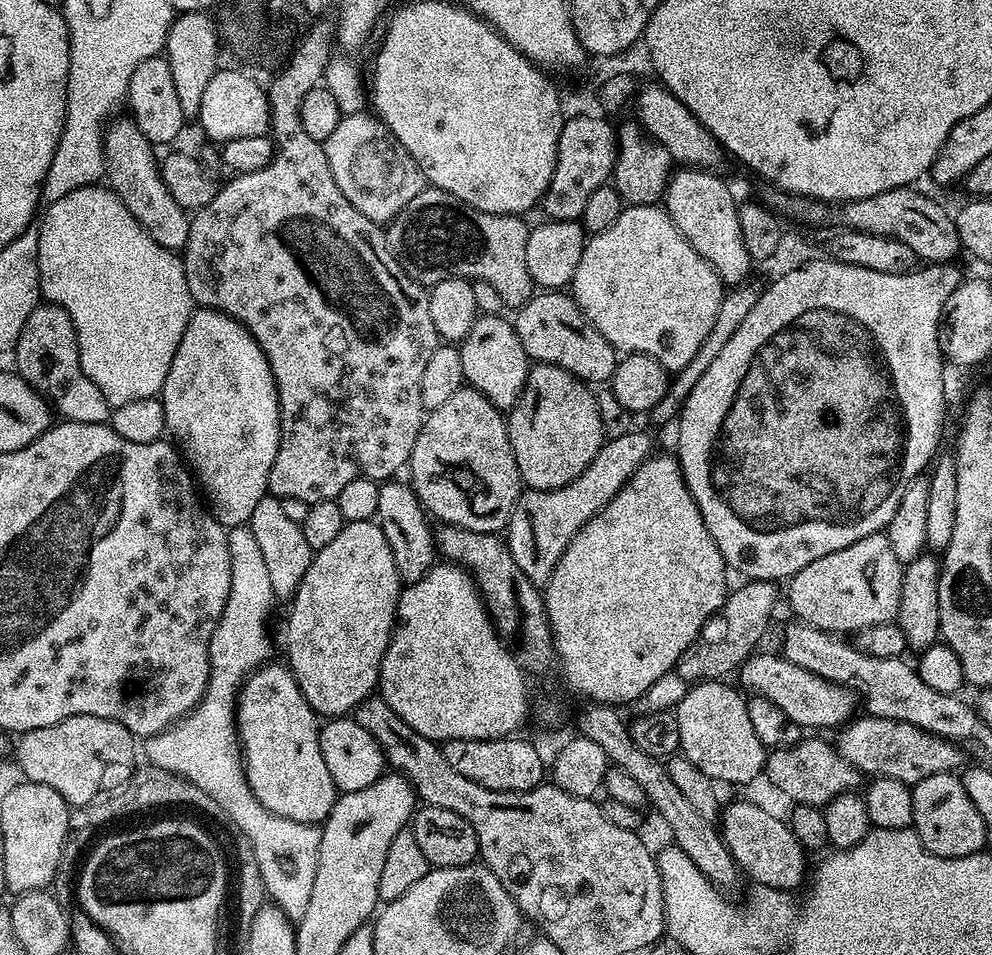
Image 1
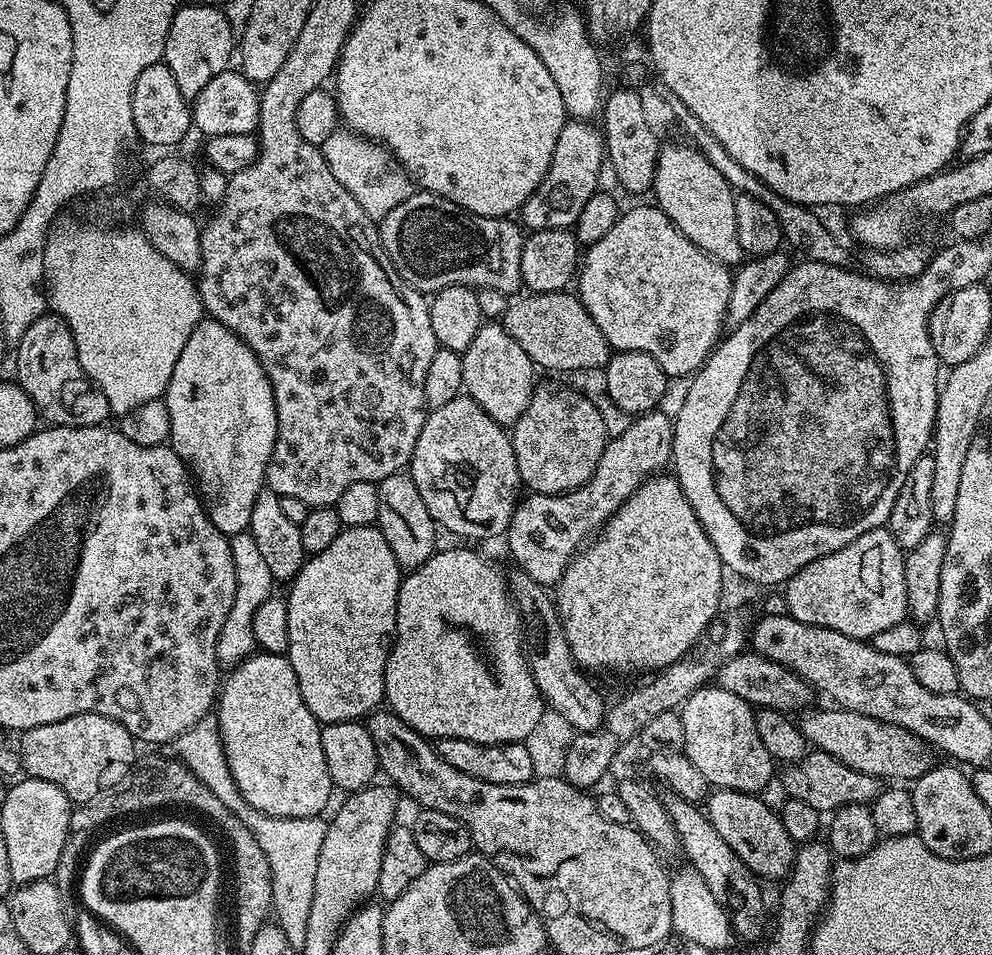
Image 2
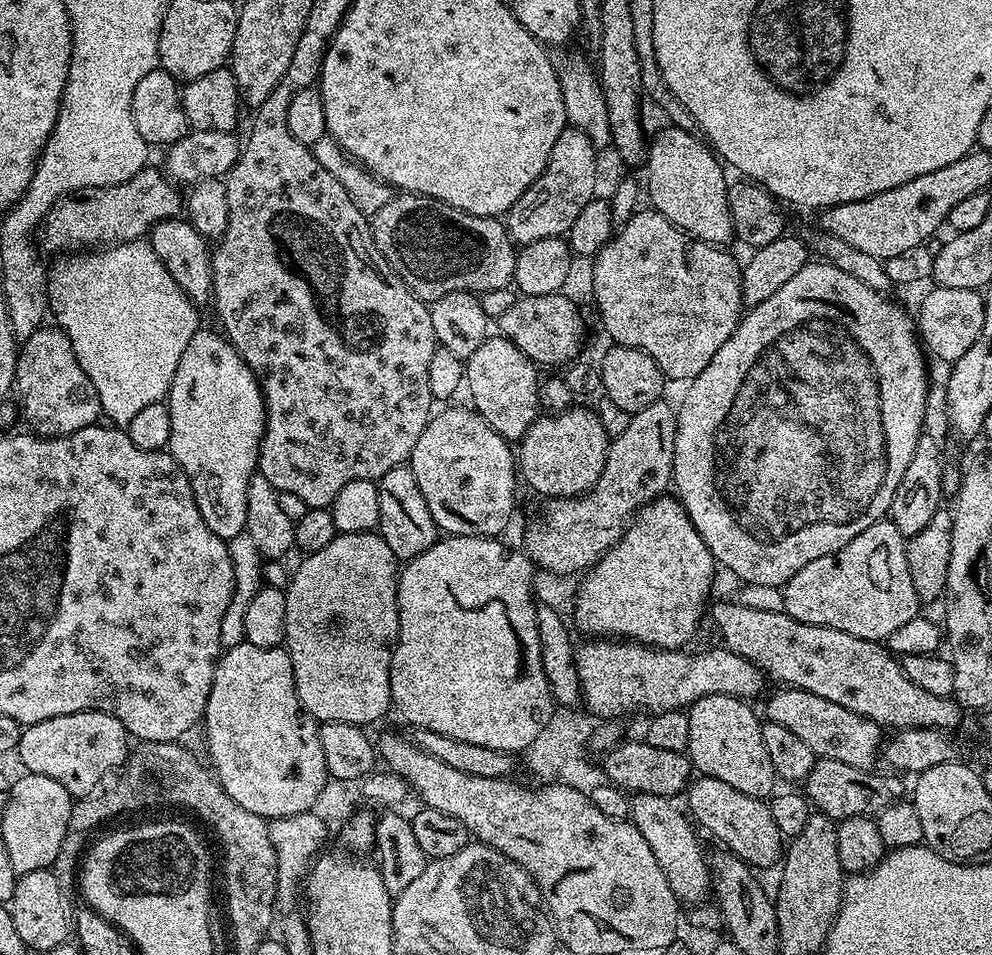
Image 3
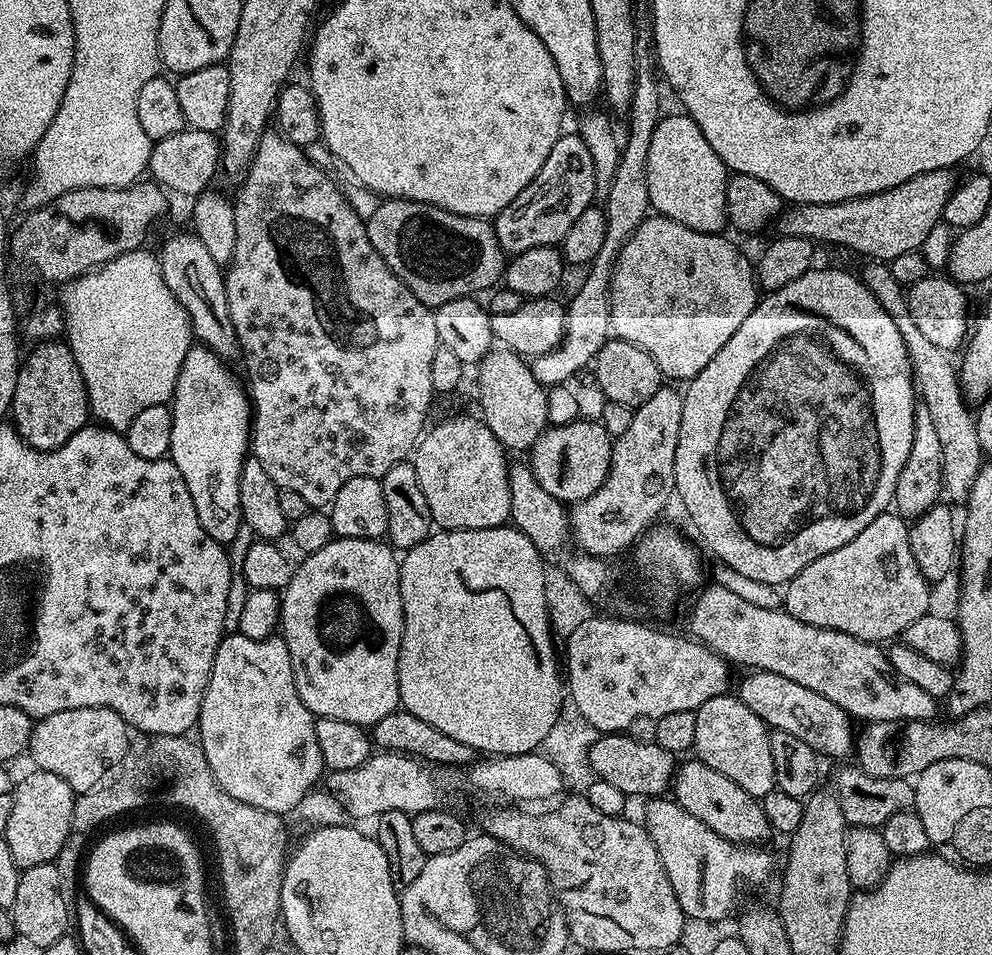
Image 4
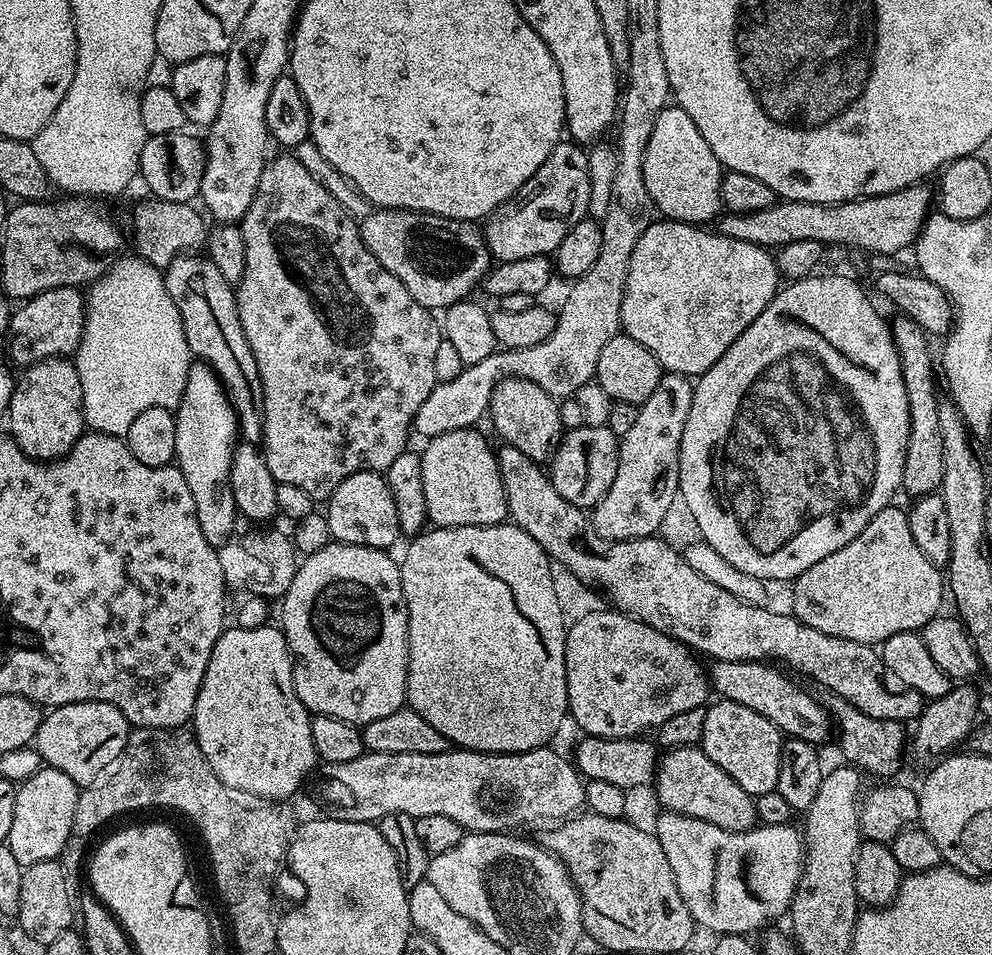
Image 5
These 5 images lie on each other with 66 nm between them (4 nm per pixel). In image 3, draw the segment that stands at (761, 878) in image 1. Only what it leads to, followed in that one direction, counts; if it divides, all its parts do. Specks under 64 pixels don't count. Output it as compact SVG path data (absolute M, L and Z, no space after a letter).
M709 776L693 779L686 789L687 796L686 808L691 819L705 833L708 831L714 839L721 840L727 851L751 864L753 869L768 868L775 860L777 863L781 859L782 837L778 826L774 826L774 817L767 803L761 797L742 794L742 790L734 790L734 786Z

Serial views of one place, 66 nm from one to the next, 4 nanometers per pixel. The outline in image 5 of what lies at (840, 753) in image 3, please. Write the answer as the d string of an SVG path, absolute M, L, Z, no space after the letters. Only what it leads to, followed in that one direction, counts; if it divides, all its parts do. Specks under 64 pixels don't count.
M712 660L707 665L706 675L711 691L719 699L738 702L738 706L746 706L749 710L754 710L754 714L770 718L770 722L774 722L776 729L785 737L820 746L834 732L827 707L799 688L791 680L791 675L783 676L776 668L779 667L758 660Z

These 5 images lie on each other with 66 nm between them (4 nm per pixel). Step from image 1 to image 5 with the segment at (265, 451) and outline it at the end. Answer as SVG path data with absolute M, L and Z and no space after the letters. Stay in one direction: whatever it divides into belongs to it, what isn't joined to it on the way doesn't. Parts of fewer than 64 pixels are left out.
M193 363L188 371L186 386L182 390L180 404L174 410L177 434L174 439L176 447L174 464L179 468L182 478L186 478L186 486L190 486L190 495L194 497L194 510L198 514L198 526L202 526L202 534L210 546L220 549L224 543L233 539L238 521L234 490L230 486L230 462L233 450L238 443L238 425L236 412L232 408L232 401L228 399L228 392L224 384L216 377L215 372L207 364Z

